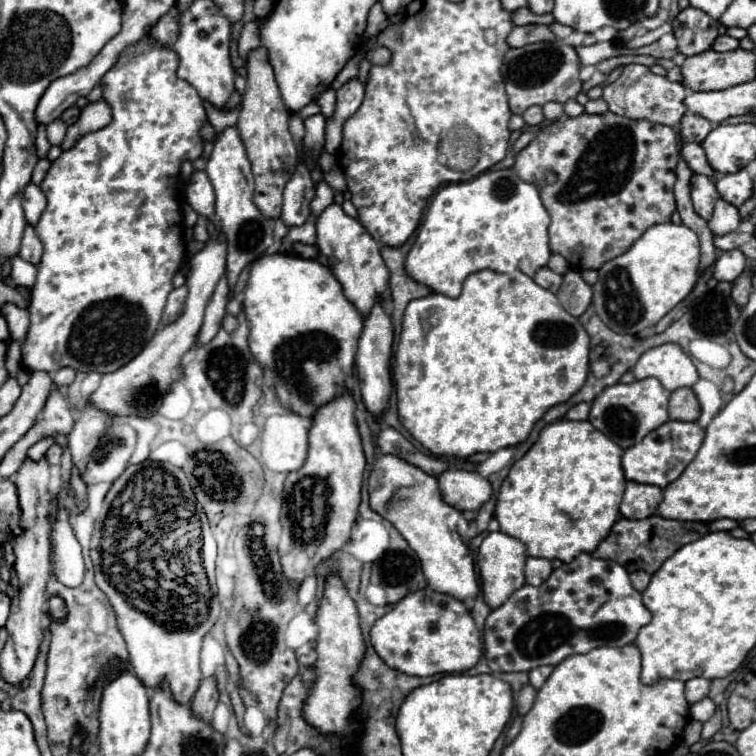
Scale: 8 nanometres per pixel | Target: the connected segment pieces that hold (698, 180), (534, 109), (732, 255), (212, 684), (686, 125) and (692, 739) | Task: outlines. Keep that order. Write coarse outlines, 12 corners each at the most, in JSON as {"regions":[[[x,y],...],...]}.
{"regions":[[[692,174],[690,196],[704,220],[712,216],[720,194],[704,174]],[[530,106],[522,114],[528,126],[544,122],[540,106]],[[740,250],[722,252],[714,278],[734,282],[748,266]],[[214,678],[202,680],[192,698],[192,714],[206,724],[218,704]],[[684,114],[678,124],[682,142],[702,142],[712,124],[698,114]],[[690,720],[684,730],[688,746],[700,740],[702,722]]]}

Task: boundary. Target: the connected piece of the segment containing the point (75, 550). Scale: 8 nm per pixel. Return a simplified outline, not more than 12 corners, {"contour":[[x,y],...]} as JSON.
{"contour":[[64,508],[56,514],[52,572],[80,586],[84,560]]}

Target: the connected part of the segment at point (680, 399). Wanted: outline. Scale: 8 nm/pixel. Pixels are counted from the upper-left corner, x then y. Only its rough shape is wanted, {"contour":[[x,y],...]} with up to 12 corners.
{"contour":[[692,388],[670,394],[670,420],[698,420],[700,404]]}

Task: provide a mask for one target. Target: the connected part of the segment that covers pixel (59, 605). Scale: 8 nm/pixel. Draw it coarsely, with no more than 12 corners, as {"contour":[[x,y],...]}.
{"contour":[[62,598],[48,600],[48,614],[54,620],[64,618],[66,608]]}

